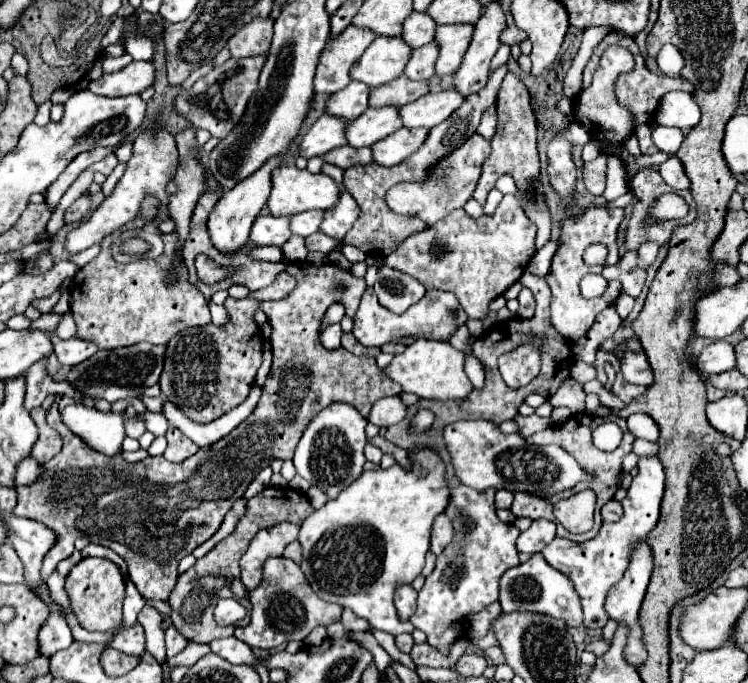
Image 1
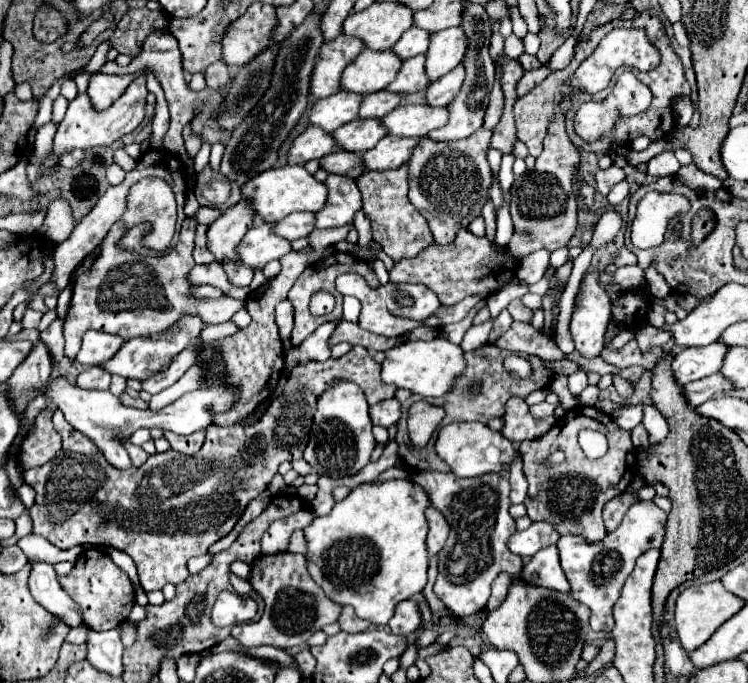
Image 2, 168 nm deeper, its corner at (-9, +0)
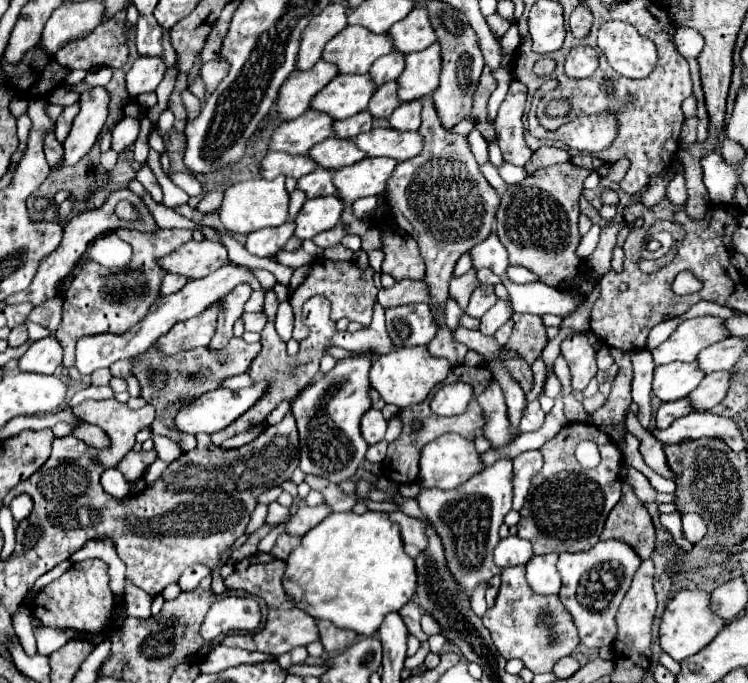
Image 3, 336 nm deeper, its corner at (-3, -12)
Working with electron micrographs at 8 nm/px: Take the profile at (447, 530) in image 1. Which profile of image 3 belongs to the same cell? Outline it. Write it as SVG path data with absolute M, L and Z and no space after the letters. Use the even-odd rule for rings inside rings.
M401 510L391 512L389 518L401 526L401 540L403 540L403 548L405 548L407 556L411 556L411 558L419 556L419 552L423 552L423 548L427 546L425 524L417 518L403 514Z

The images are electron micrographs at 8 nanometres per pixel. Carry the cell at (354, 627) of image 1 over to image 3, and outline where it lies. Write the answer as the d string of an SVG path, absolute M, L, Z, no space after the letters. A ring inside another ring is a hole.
M319 620L317 622L317 628L319 628L319 640L325 648L325 652L337 652L337 650L343 650L347 646L351 646L351 642L355 640L355 632L351 630L345 630L345 628L337 628L333 626L329 620Z

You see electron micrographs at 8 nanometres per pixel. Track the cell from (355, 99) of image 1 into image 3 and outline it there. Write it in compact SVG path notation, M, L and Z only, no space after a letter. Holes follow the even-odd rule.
M307 110L291 122L283 122L269 140L269 152L307 154L315 144L331 136L333 120L323 112Z

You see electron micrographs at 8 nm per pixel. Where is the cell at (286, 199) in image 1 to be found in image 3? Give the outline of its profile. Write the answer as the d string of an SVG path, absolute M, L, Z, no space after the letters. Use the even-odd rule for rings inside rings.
M279 176L275 180L247 180L239 182L227 188L223 194L223 202L219 206L219 218L227 232L233 234L249 234L253 230L265 228L265 226L279 226L287 222L287 206L289 206L289 194L285 190L285 178Z

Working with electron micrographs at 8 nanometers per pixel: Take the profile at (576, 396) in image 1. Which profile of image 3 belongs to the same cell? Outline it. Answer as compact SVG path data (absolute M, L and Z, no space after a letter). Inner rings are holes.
M569 336L561 342L561 354L569 364L573 376L573 390L583 390L597 372L595 348L589 344L587 336Z

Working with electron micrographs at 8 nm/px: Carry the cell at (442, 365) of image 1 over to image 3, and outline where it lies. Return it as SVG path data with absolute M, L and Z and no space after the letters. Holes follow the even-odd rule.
M425 346L399 348L399 350L391 350L387 354L381 354L373 362L373 366L369 370L369 382L371 382L371 388L377 390L387 404L405 408L405 406L423 402L427 398L429 390L447 378L449 370L451 370L451 366L447 364L447 360L433 358Z

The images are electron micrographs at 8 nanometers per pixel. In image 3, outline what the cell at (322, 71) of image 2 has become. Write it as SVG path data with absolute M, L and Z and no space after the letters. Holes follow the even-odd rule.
M319 60L311 70L305 70L305 72L295 70L283 82L283 88L279 88L279 96L277 96L279 120L289 122L301 116L305 110L309 110L313 96L319 90L323 90L333 80L335 74L337 74L337 68L323 60Z

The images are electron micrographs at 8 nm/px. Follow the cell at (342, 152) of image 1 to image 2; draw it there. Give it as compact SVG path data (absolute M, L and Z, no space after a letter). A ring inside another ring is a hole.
M337 150L319 160L321 168L333 174L345 174L351 178L357 178L361 172L365 172L365 164L361 164L361 156L355 152L345 152Z

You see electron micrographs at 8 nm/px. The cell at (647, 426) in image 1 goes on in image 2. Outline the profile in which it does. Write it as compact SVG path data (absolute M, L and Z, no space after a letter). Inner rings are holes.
M635 404L635 406L627 406L627 408L619 408L613 414L613 420L625 428L625 430L633 430L635 426L639 426L643 422L643 406Z

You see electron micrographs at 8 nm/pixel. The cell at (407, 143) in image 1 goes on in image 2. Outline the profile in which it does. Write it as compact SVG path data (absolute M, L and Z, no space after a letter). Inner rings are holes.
M385 136L385 138L379 140L379 144L377 144L375 148L367 150L361 158L363 158L363 162L365 162L365 166L367 166L369 170L379 170L379 172L383 172L383 170L399 168L401 164L409 162L411 152L415 150L415 146L417 146L419 140L421 140L421 138L417 138L417 140L409 140L409 138L399 138L399 136Z

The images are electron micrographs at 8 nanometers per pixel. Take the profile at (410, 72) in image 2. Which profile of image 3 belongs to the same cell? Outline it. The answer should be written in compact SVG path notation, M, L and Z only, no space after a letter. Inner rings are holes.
M389 82L389 84L383 84L379 88L379 92L375 92L369 100L369 106L367 106L367 112L371 112L373 118L389 118L391 112L399 106L399 100L397 100L397 84L395 82Z

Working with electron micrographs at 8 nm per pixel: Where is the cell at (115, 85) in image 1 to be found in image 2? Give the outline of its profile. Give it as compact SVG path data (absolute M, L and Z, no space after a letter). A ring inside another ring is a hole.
M93 74L89 82L89 98L97 110L109 108L123 92L125 88L135 80L135 74L127 76L109 76L109 74Z

